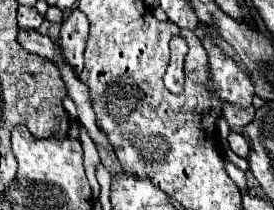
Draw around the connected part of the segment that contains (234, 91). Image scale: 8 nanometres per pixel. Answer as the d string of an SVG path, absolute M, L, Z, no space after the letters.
M210 36L204 40L204 48L208 52L208 62L210 62L210 74L212 74L212 90L222 98L232 102L234 106L248 108L252 104L254 88L250 78L246 76L244 70L240 70L228 56L220 52L210 42Z

